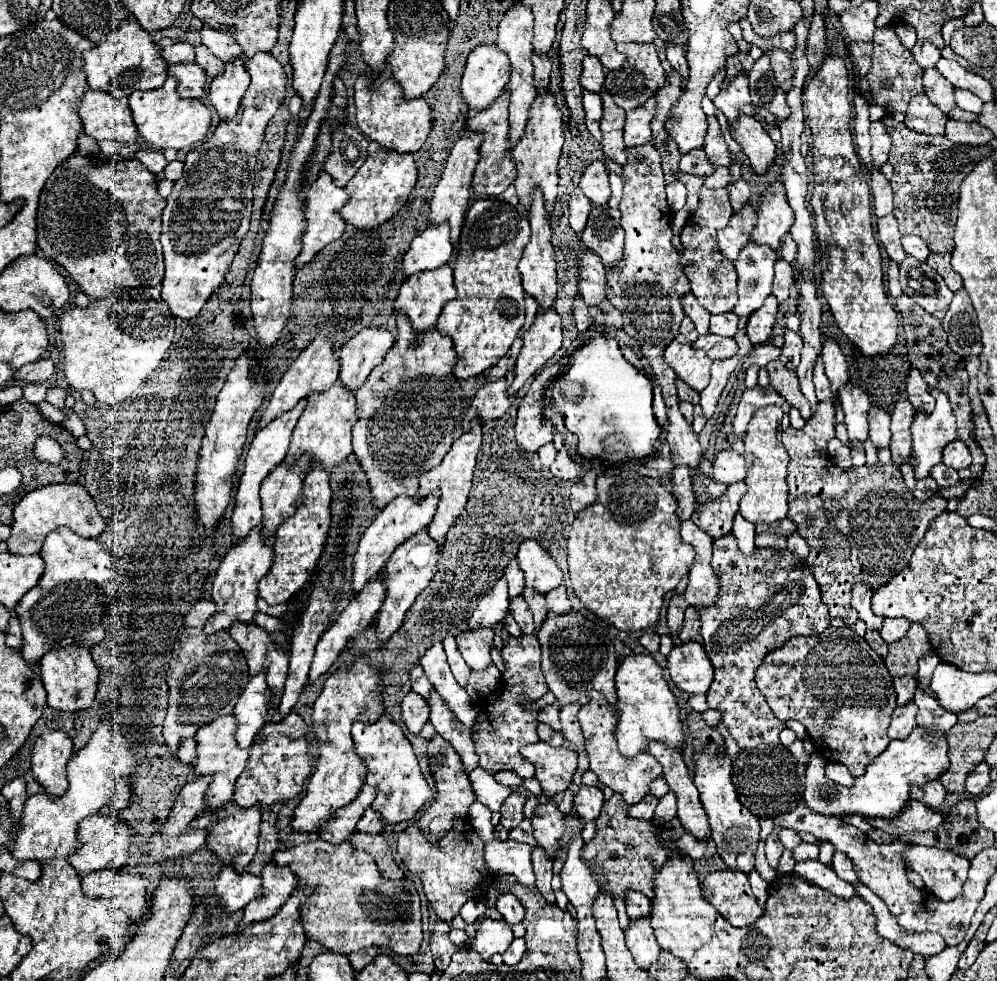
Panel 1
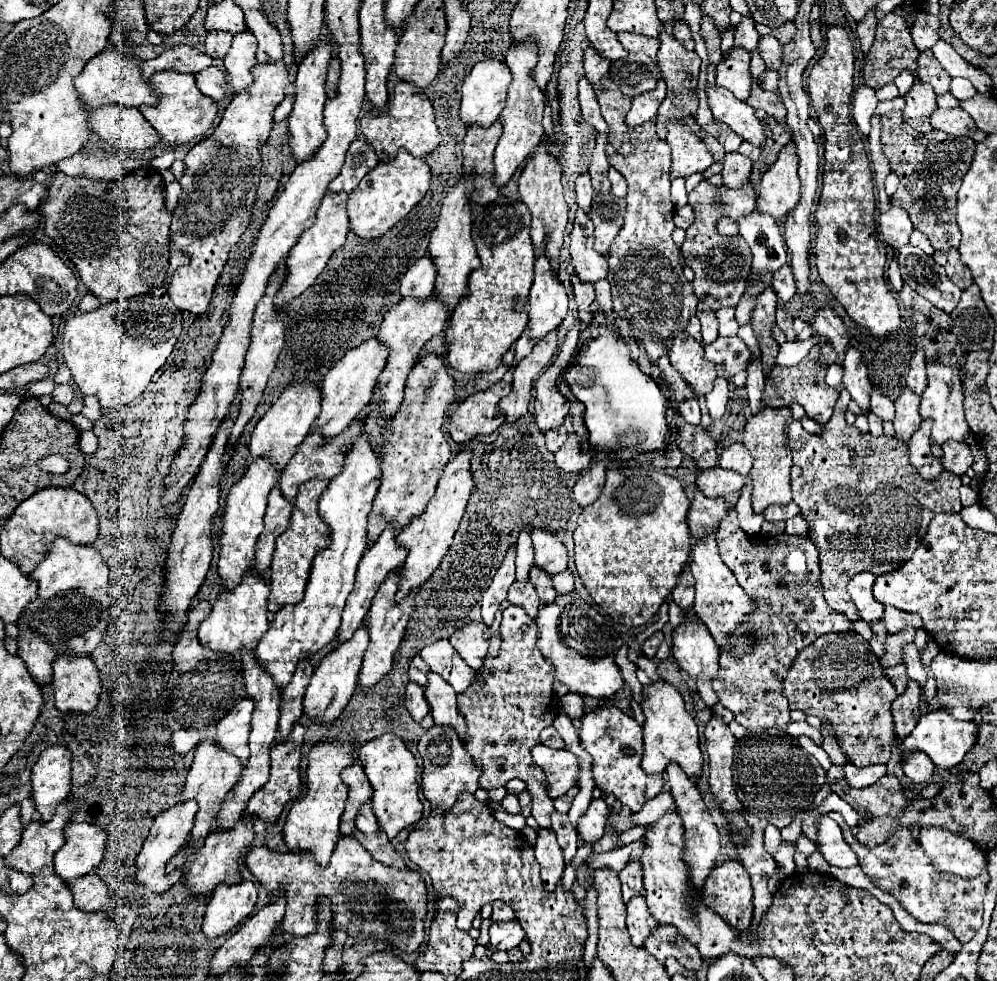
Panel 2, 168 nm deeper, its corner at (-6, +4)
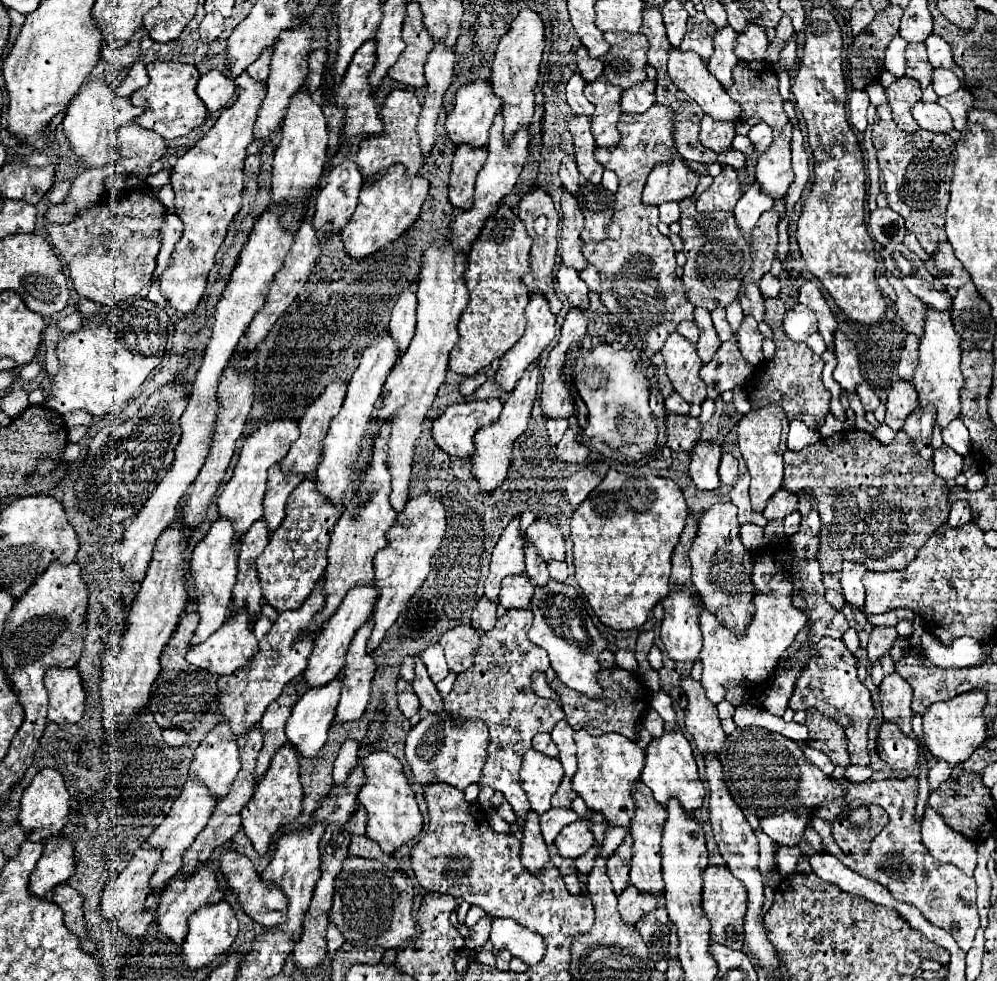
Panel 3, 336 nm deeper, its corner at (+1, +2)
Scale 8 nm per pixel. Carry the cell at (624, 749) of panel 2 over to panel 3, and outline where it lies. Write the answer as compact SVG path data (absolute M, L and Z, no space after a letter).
M587 730L575 732L579 770L573 776L573 790L587 802L587 808L601 812L611 826L629 826L633 818L633 790L643 770L645 752L629 738L621 734L591 736Z

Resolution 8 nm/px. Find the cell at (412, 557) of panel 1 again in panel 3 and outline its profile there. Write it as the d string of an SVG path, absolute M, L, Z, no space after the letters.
M367 620L355 634L347 658L345 658L345 684L341 690L341 700L335 712L335 722L351 722L363 716L369 694L371 682L375 674L375 656L367 650L367 640L373 628L373 620Z

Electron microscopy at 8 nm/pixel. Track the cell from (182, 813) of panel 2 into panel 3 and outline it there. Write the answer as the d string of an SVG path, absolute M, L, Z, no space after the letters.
M143 842L135 850L127 868L105 886L103 896L101 896L101 912L103 912L105 920L111 922L113 928L121 928L129 936L141 936L145 932L145 928L153 922L153 910L157 906L145 908L145 902L147 902L147 896L151 894L149 878L153 876L153 868L157 868L159 858L161 858L161 848L149 848L147 842Z

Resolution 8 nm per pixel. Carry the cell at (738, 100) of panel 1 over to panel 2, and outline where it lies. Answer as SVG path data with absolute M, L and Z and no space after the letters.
M734 46L720 62L716 72L716 84L730 90L738 100L746 100L752 74L750 74L750 52L742 46Z

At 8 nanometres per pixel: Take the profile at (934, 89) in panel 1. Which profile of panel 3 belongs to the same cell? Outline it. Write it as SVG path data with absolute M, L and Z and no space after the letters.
M909 44L907 46L907 70L905 76L915 78L923 88L931 86L931 74L933 74L933 66L927 60L927 50L925 44Z

